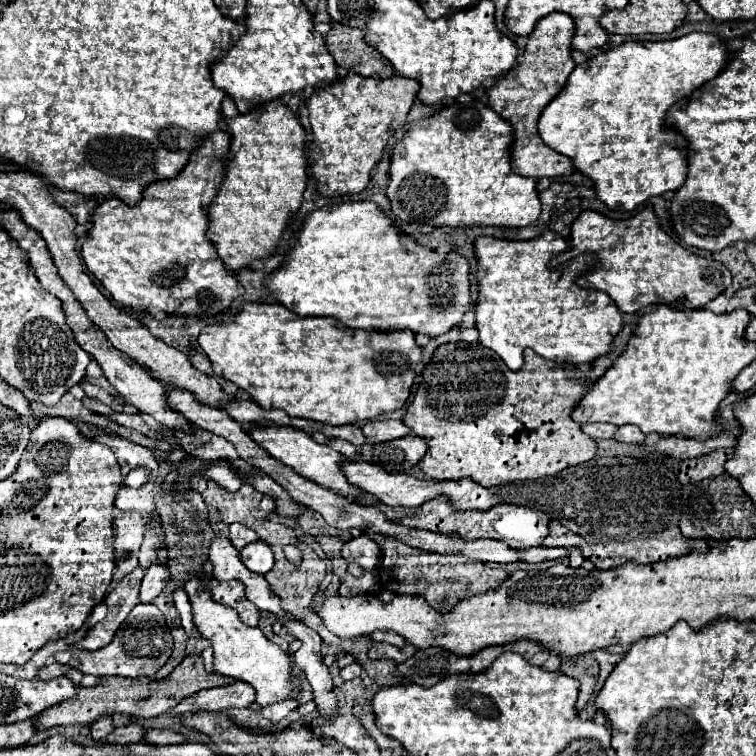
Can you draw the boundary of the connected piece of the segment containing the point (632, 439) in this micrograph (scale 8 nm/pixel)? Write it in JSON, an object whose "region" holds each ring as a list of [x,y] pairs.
{"region":[[[619,426],[617,432],[613,434],[613,438],[617,442],[625,442],[625,444],[643,444],[645,442],[645,434],[639,432],[637,426]]]}

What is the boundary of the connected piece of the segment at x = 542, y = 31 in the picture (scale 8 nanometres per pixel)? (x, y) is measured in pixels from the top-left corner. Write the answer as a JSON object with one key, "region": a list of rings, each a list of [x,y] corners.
{"region":[[[557,12],[543,16],[535,24],[535,30],[527,36],[527,46],[521,60],[505,76],[501,76],[487,92],[489,108],[495,110],[513,128],[511,170],[515,174],[539,180],[539,178],[569,176],[573,172],[571,160],[567,156],[561,156],[555,150],[549,150],[541,140],[541,136],[537,134],[539,114],[563,90],[569,74],[575,68],[571,60],[571,48],[569,48],[573,34],[575,34],[575,24],[571,16],[557,14]]]}

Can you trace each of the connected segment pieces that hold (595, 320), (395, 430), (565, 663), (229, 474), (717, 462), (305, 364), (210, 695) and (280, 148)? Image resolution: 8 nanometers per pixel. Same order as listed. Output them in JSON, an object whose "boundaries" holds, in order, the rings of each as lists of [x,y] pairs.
{"boundaries":[[[[555,232],[525,242],[479,236],[473,246],[479,264],[479,298],[475,306],[479,342],[497,352],[509,370],[521,368],[525,348],[547,360],[573,364],[593,362],[607,354],[609,344],[623,328],[621,312],[605,292],[585,290],[575,284],[579,274],[595,266],[593,254],[589,260],[577,256],[569,264],[549,270],[549,260],[569,248],[565,238]]],[[[373,420],[363,426],[363,434],[369,444],[379,444],[379,442],[403,438],[411,434],[411,430],[405,428],[403,420]]],[[[585,654],[585,656],[577,656],[577,658],[561,658],[559,672],[579,680],[581,686],[579,686],[579,700],[575,704],[575,710],[581,712],[583,706],[587,704],[587,700],[591,698],[597,676],[599,676],[597,660],[593,658],[593,654]]],[[[213,462],[213,464],[209,464],[209,468],[205,470],[203,476],[207,480],[217,482],[219,486],[223,486],[223,488],[227,488],[231,492],[237,492],[237,488],[243,486],[241,478],[233,472],[233,468],[229,466],[229,462]]],[[[729,448],[729,450],[711,452],[711,454],[701,456],[701,458],[683,460],[681,470],[675,470],[675,476],[681,482],[691,482],[691,480],[703,480],[703,478],[709,478],[709,476],[717,476],[717,474],[725,472],[723,464],[731,456],[733,456],[733,450]]],[[[245,302],[229,324],[205,326],[197,342],[209,356],[215,374],[237,384],[239,390],[247,392],[261,408],[279,408],[289,416],[317,420],[333,426],[373,420],[383,412],[399,410],[409,398],[415,366],[423,356],[423,350],[415,344],[415,334],[409,330],[353,330],[341,324],[337,318],[301,318],[281,304],[263,302]]],[[[229,684],[229,686],[221,686],[221,688],[207,688],[201,690],[197,694],[193,694],[191,698],[181,700],[173,712],[175,714],[187,714],[187,712],[195,712],[195,710],[227,710],[227,708],[245,708],[251,706],[255,702],[255,692],[253,688],[249,688],[249,684]]],[[[279,98],[271,100],[269,104],[257,106],[253,112],[249,112],[249,116],[239,114],[235,118],[225,118],[225,122],[229,126],[229,136],[233,144],[227,152],[227,164],[223,166],[223,184],[207,208],[207,238],[211,244],[215,244],[215,250],[225,266],[235,272],[249,266],[257,258],[267,258],[277,246],[289,218],[295,216],[303,202],[303,192],[307,188],[307,158],[303,154],[303,126],[289,110],[289,106],[285,106]]]]}

